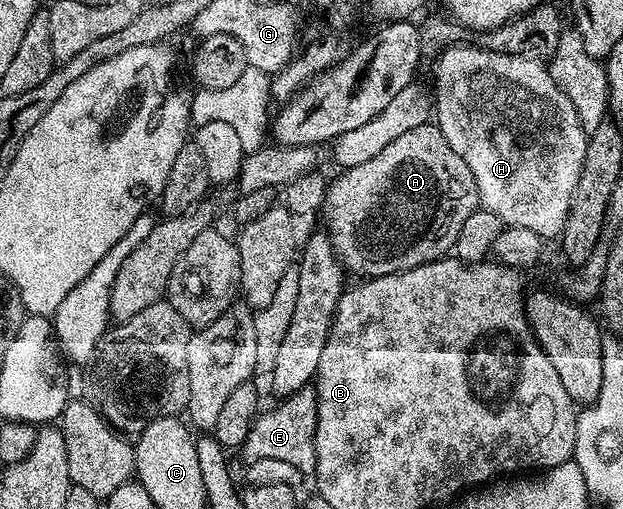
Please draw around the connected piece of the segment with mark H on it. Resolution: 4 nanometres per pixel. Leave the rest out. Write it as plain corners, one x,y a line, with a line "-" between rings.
451,44
434,62
433,118
450,147
469,166
482,209
493,212
504,226
530,228
545,240
551,240
554,234
562,235
577,182
581,180
589,137
577,116
577,108
573,108
573,100
557,88
550,69
544,63
542,66
535,56

